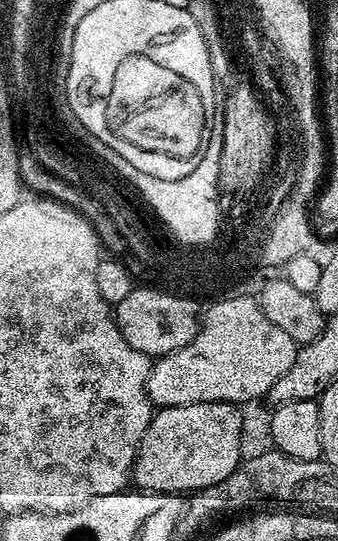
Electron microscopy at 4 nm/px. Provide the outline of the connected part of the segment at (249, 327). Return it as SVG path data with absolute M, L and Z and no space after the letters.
M257 299L224 302L224 306L215 306L212 313L206 315L204 322L203 331L194 343L188 343L180 350L153 361L148 376L148 399L152 401L153 407L185 406L195 402L252 402L255 398L263 399L268 390L274 388L274 384L278 384L286 372L290 372L296 359L298 343L265 316Z

